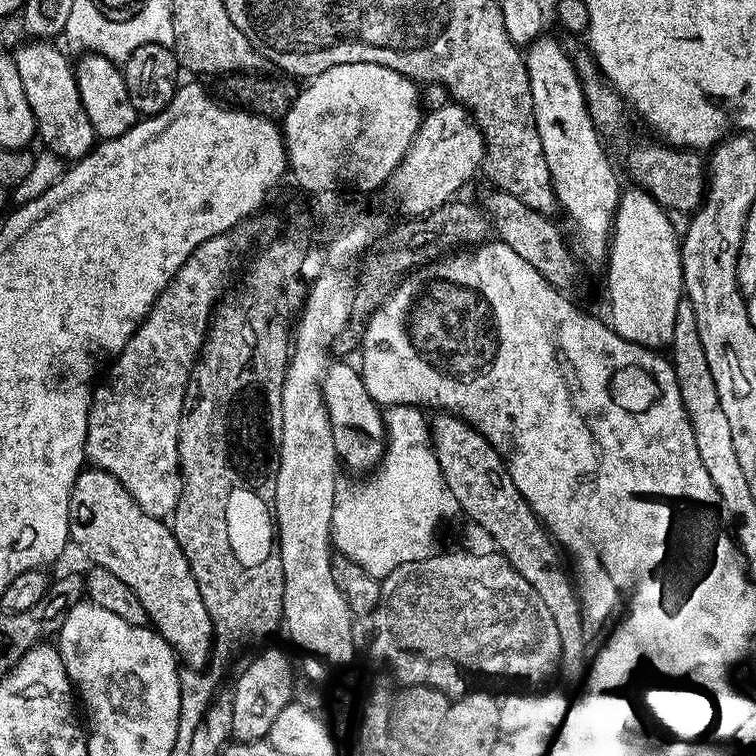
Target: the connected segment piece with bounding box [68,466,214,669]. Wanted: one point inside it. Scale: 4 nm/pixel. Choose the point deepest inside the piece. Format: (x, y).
(110, 528)

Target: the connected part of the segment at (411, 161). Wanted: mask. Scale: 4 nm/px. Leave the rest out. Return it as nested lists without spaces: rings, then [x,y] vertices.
[[[449,102],[421,119],[407,154],[391,173],[390,187],[403,215],[420,218],[453,199],[483,163],[484,135],[461,105]]]

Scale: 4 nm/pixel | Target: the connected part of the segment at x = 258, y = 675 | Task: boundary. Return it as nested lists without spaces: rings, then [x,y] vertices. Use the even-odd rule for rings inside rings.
[[[272,648],[265,656],[250,661],[248,669],[236,680],[236,688],[232,692],[233,737],[240,742],[265,739],[272,731],[274,718],[278,718],[278,714],[282,714],[282,710],[287,704],[293,703],[293,700],[292,664],[278,649]]]

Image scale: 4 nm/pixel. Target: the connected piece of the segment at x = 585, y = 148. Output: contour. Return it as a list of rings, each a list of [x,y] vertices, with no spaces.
[[[542,34],[527,45],[524,57],[534,122],[538,126],[538,138],[542,138],[542,154],[546,154],[546,164],[550,166],[556,203],[562,212],[564,208],[569,222],[576,227],[585,258],[592,264],[603,265],[608,258],[612,222],[616,219],[622,184],[616,181],[616,172],[604,153],[602,137],[592,124],[569,51],[548,35]]]

